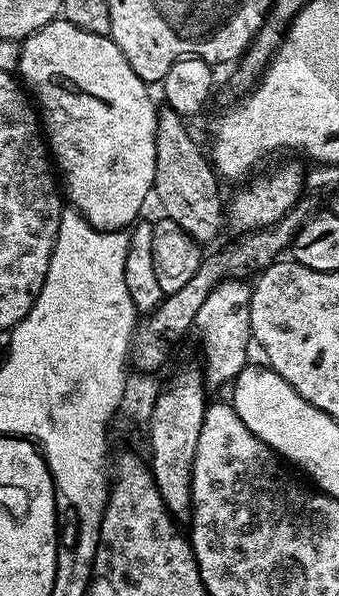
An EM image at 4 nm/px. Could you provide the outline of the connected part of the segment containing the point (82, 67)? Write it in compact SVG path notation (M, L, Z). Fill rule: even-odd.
M61 19L49 21L44 27L40 27L40 31L36 31L32 36L25 38L21 42L16 73L20 78L21 84L28 90L29 96L33 98L37 108L40 110L40 121L44 126L44 137L48 142L48 153L60 177L60 172L62 172L62 177L66 180L64 193L68 201L68 196L70 196L69 204L81 213L87 223L95 225L97 229L117 229L122 231L127 227L133 226L139 220L140 214L138 212L141 211L142 204L146 201L146 196L148 198L151 196L154 188L154 176L156 175L157 110L156 106L154 107L153 99L150 98L149 91L146 90L149 89L147 82L142 81L140 75L136 75L136 71L132 71L132 67L128 67L128 59L124 59L120 47L116 47L116 43L110 36L92 35L92 31L84 31L80 27Z

